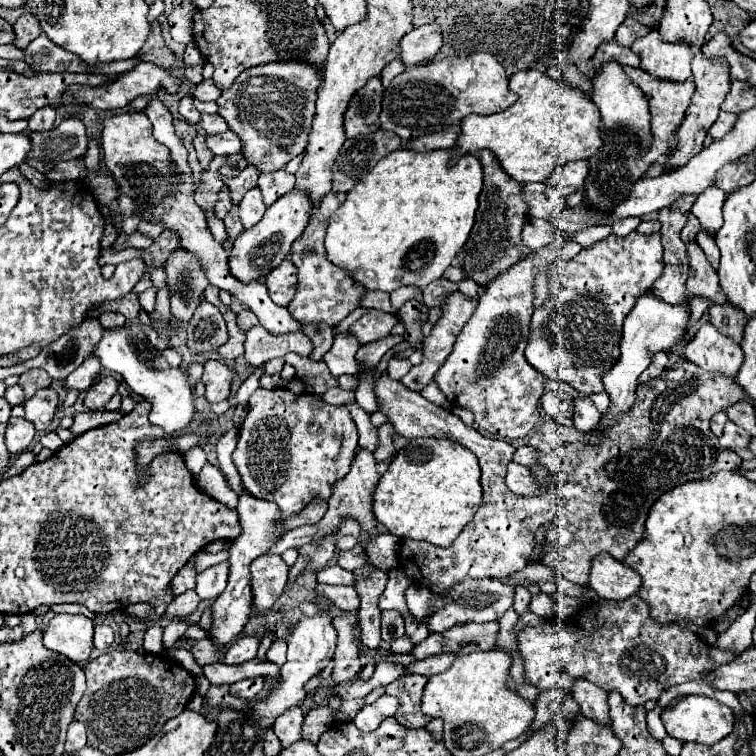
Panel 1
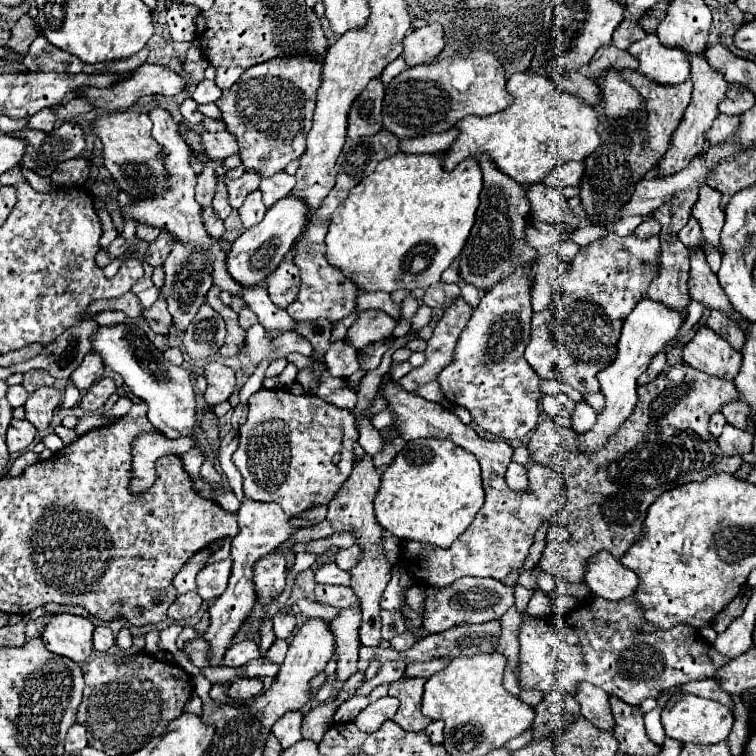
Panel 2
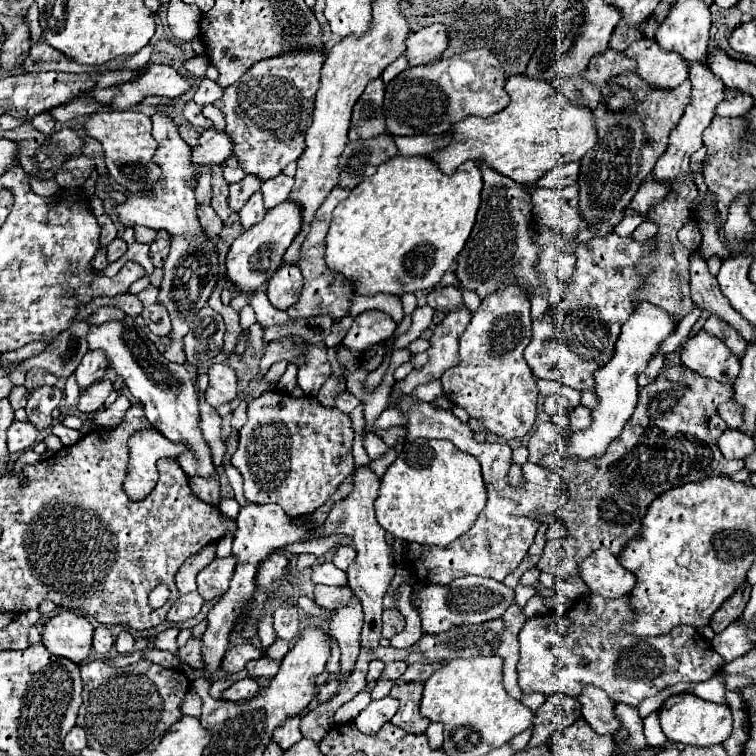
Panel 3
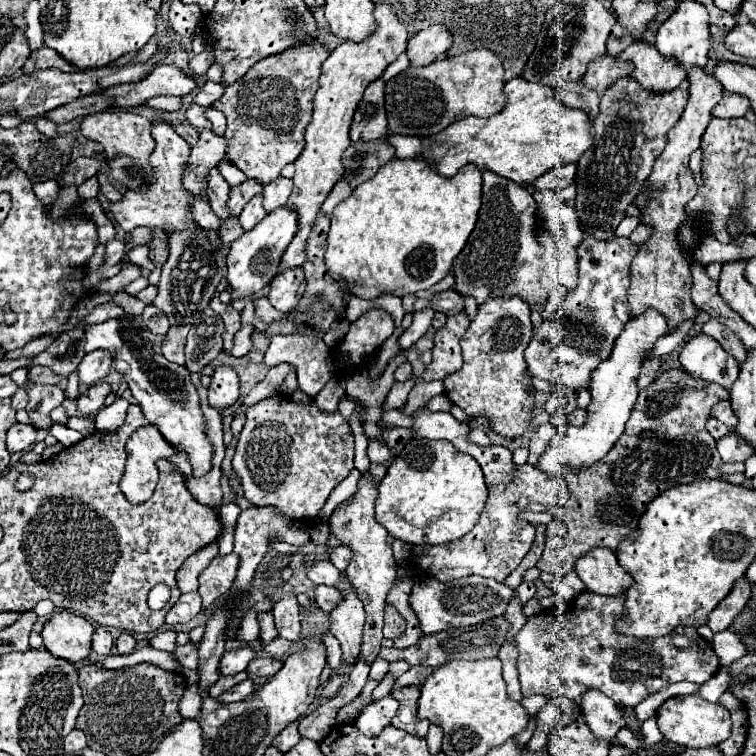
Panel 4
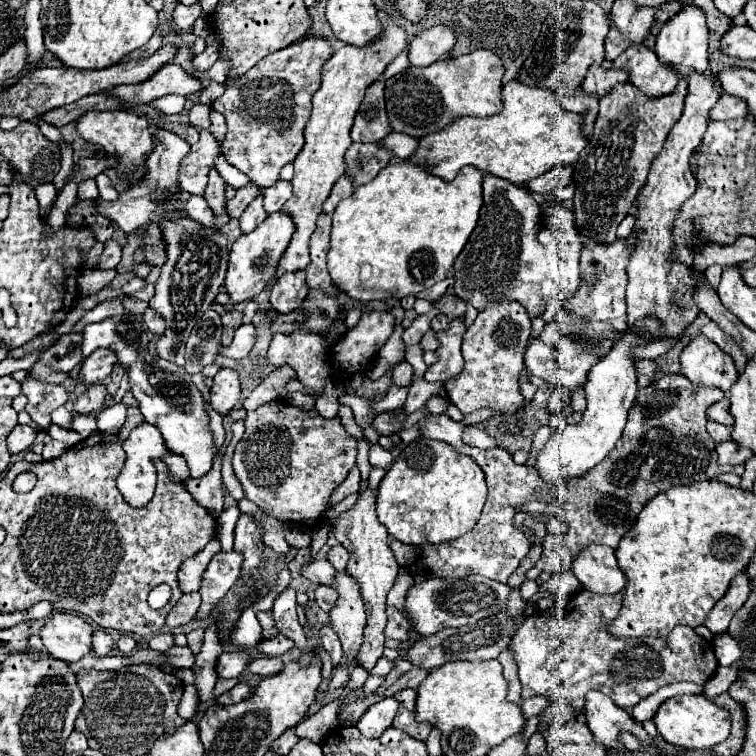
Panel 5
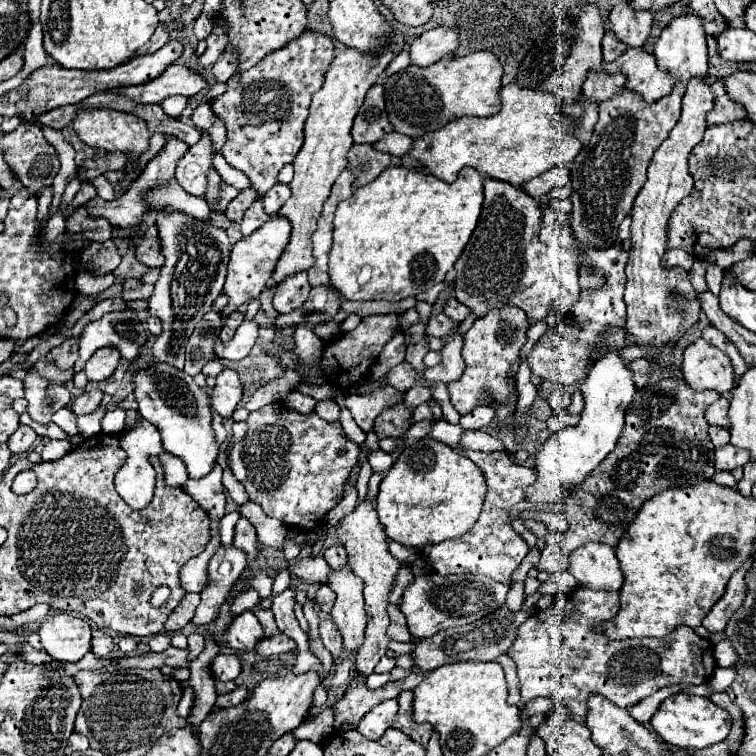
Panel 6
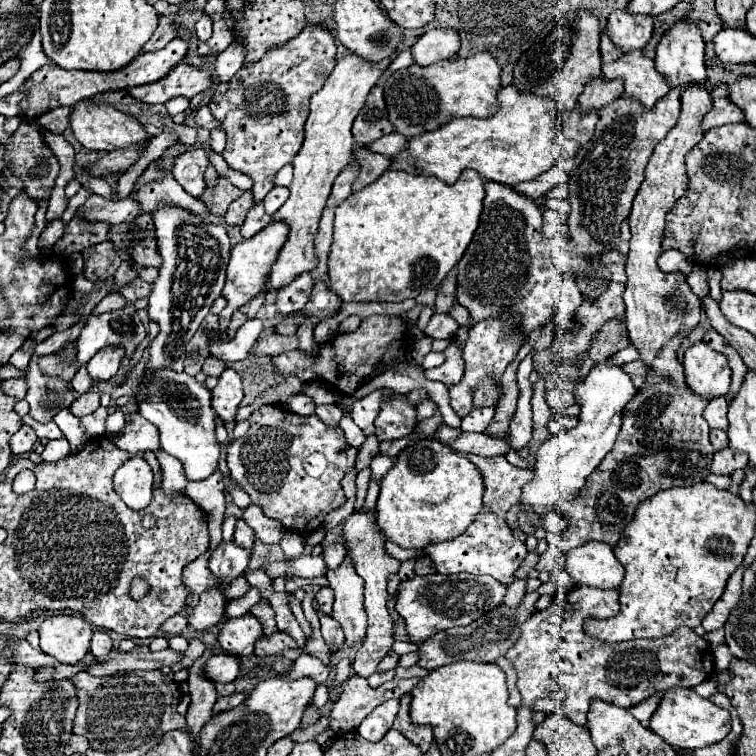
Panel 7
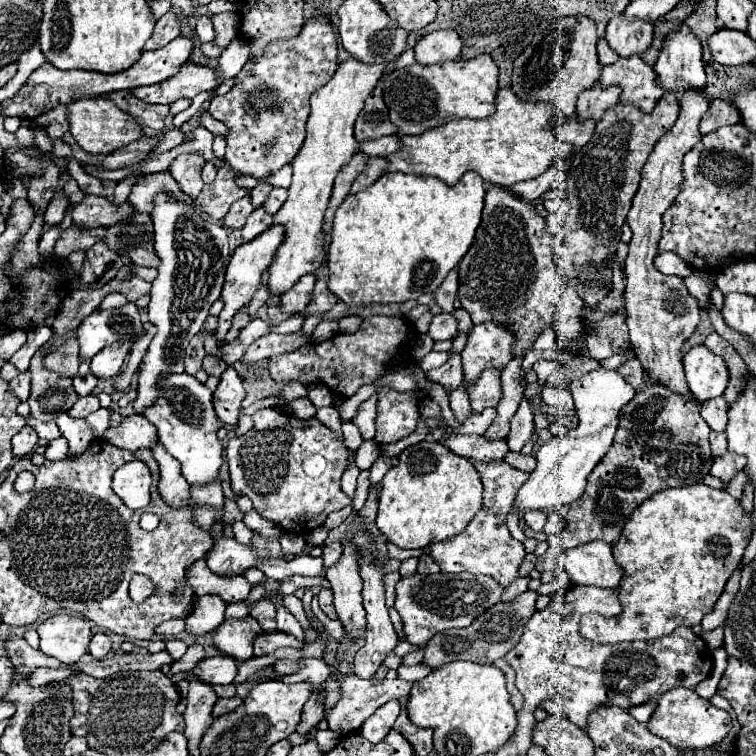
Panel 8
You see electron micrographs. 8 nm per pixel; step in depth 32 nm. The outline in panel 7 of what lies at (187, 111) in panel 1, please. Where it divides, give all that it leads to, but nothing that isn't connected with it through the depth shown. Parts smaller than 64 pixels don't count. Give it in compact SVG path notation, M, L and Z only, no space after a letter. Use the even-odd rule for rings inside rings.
M202 106L202 108L196 110L196 114L194 114L194 122L196 122L196 126L206 128L206 130L212 130L212 128L220 126L220 122L212 120L212 114L210 114L210 108L208 108L208 106Z

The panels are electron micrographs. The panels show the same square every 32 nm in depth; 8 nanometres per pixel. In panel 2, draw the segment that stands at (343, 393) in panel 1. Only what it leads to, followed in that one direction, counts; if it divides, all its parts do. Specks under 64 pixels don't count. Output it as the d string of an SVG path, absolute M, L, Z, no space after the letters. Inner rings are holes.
M344 388L344 390L336 390L330 394L330 402L336 404L338 408L346 408L346 410L354 410L354 406L358 404L358 396L350 390L350 388Z

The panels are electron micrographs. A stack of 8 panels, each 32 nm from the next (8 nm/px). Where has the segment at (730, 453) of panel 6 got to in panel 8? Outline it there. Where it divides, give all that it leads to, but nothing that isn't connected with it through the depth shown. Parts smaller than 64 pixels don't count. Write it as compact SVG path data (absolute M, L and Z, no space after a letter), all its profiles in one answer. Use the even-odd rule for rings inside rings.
M728 452L722 456L722 458L716 458L714 464L712 464L712 470L710 470L710 476L722 480L724 488L730 484L730 480L736 476L738 470L742 470L746 466L746 460L744 456L730 456Z

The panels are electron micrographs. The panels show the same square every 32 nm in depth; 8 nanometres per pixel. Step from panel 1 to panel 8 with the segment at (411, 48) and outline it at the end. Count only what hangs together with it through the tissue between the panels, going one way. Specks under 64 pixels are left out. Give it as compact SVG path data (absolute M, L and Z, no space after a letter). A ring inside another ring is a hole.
M438 30L426 34L414 48L420 64L438 64L446 60L458 60L462 52L462 40L452 30Z

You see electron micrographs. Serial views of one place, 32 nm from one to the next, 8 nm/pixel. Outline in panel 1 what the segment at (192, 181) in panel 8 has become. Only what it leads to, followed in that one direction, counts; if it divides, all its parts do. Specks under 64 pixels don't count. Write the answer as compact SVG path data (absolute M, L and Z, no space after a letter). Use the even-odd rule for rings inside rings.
M230 130L216 134L216 136L208 136L206 134L206 146L210 148L210 152L214 156L230 156L230 154L238 154L242 150L242 144L238 140L236 134L232 134Z

